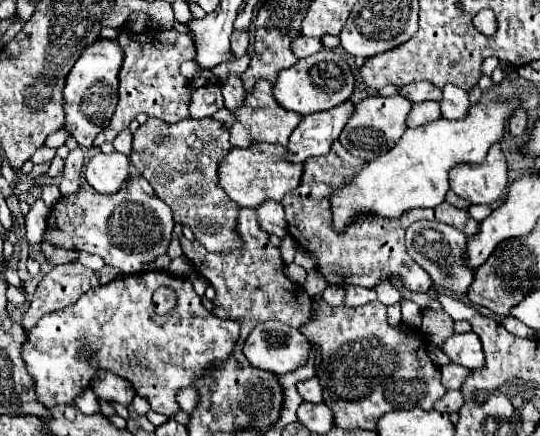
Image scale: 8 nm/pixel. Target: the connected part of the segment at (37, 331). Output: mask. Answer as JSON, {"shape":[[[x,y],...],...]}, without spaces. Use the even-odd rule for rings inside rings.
{"shape":[[[147,270],[141,274],[125,274],[119,280],[91,288],[65,310],[43,316],[27,332],[27,344],[23,344],[23,362],[27,374],[35,382],[37,400],[45,406],[73,404],[75,396],[81,394],[85,388],[89,388],[95,372],[113,370],[121,378],[127,378],[139,396],[149,400],[151,410],[171,418],[179,410],[179,404],[175,402],[177,390],[193,386],[193,380],[199,378],[203,372],[207,372],[211,362],[227,360],[235,346],[237,336],[239,336],[239,324],[213,316],[201,304],[201,298],[197,296],[189,280],[175,278],[163,270]],[[161,286],[171,288],[177,296],[175,308],[163,316],[155,314],[151,304],[153,292]]]}

